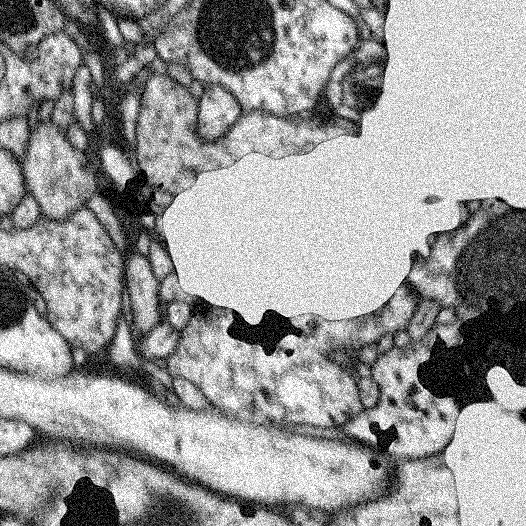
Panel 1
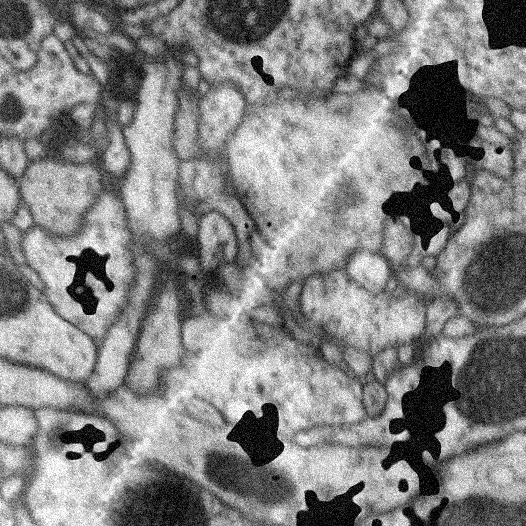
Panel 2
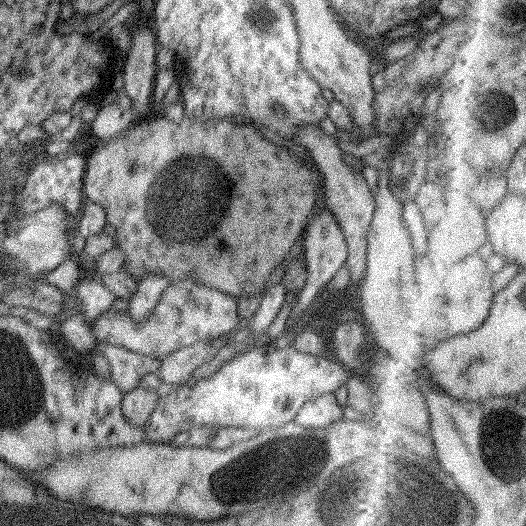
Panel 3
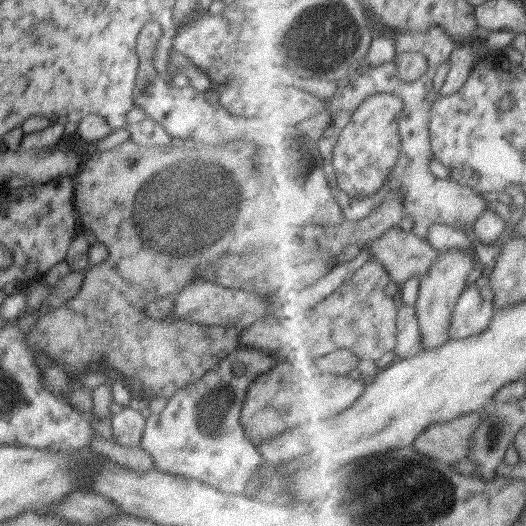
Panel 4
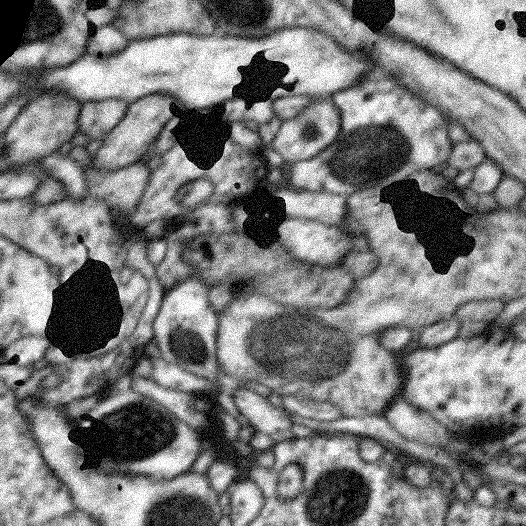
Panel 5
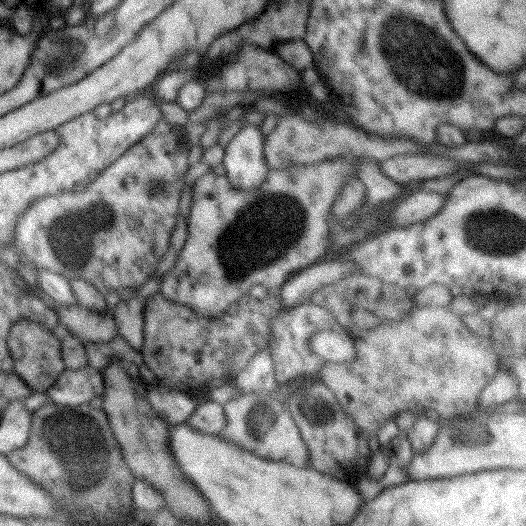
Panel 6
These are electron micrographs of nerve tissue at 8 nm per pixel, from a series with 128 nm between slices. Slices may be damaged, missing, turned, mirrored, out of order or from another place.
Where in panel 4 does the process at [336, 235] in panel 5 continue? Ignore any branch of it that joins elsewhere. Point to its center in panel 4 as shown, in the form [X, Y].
[206, 304]

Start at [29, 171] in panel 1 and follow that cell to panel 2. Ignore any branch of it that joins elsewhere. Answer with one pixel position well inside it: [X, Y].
[54, 192]

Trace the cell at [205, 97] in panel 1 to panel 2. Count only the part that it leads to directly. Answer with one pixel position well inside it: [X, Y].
[221, 110]

